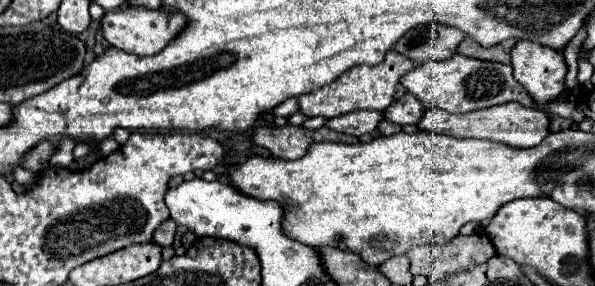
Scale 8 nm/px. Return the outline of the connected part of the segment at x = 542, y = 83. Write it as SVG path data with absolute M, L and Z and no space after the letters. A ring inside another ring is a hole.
M519 40L517 46L511 52L513 58L513 76L515 80L529 92L529 96L539 104L547 104L551 100L557 100L559 96L563 96L567 92L565 86L565 74L567 74L567 64L565 58L559 50L551 50L539 42L531 42L531 40Z

